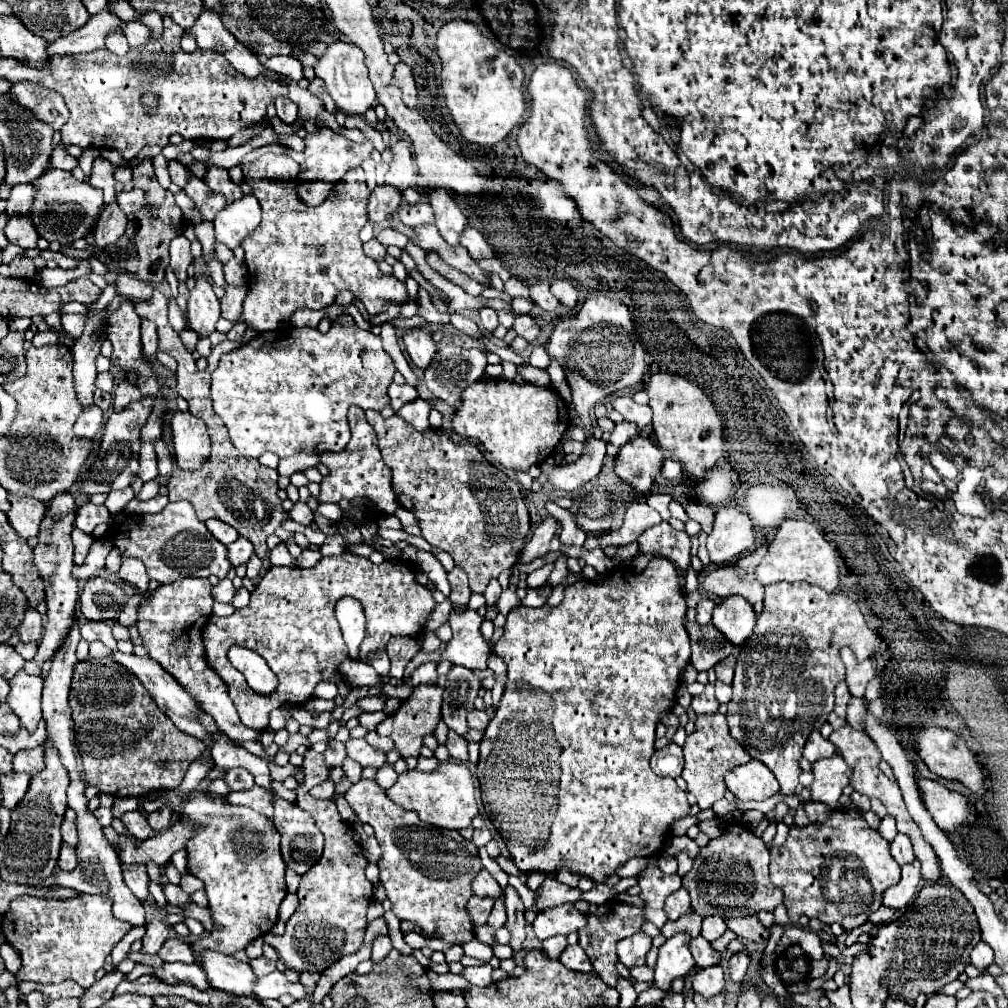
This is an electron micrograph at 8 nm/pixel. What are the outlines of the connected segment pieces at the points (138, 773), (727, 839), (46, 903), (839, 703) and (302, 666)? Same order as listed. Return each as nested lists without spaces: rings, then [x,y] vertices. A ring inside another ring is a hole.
[[[84,661],[76,665],[70,691],[70,707],[76,731],[76,745],[80,749],[84,765],[84,779],[88,785],[114,797],[142,797],[150,791],[172,791],[182,783],[188,765],[206,751],[204,741],[178,731],[174,723],[170,723],[170,719],[158,709],[154,699],[150,699],[150,693],[142,687],[136,675],[114,661]],[[166,759],[170,759],[170,767],[158,767],[158,763],[166,763]]]
[[[746,827],[726,831],[712,839],[694,859],[694,869],[684,877],[684,887],[690,891],[692,909],[698,915],[718,913],[724,919],[738,915],[756,915],[758,911],[774,911],[782,903],[782,889],[774,887],[768,877],[768,849],[760,837]]]
[[[80,895],[68,901],[18,897],[2,919],[2,933],[22,959],[18,981],[60,983],[70,979],[84,989],[94,985],[94,975],[104,967],[106,955],[130,929],[130,923],[114,919],[112,905],[106,905],[104,895]]]
[[[844,681],[838,683],[834,695],[836,695],[836,707],[834,707],[834,713],[840,715],[840,717],[846,717],[846,705],[848,705],[848,701],[850,701],[852,695],[850,695],[850,691],[848,691],[848,687],[846,687]]]
[[[342,553],[338,557],[322,557],[312,569],[272,567],[260,579],[248,607],[234,611],[230,617],[212,615],[204,627],[206,659],[228,685],[230,699],[234,701],[240,721],[246,727],[264,731],[272,709],[302,705],[312,697],[312,691],[320,681],[340,681],[338,665],[348,659],[348,647],[344,645],[334,607],[336,601],[346,595],[358,599],[364,609],[366,637],[360,645],[362,657],[370,651],[384,649],[390,637],[420,635],[430,611],[436,607],[432,593],[418,583],[412,567],[400,561],[384,561],[374,565],[366,557]],[[232,645],[244,645],[264,657],[268,667],[278,677],[278,687],[272,695],[262,697],[250,693],[242,673],[238,673],[228,661],[228,649]]]

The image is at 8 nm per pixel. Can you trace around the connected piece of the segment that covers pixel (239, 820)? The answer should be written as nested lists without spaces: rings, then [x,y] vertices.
[[[194,791],[182,807],[184,817],[198,825],[196,837],[186,845],[188,871],[204,881],[210,901],[208,909],[214,919],[214,929],[208,937],[198,939],[194,949],[214,949],[232,955],[276,925],[278,907],[286,897],[286,863],[280,855],[280,835],[268,817],[244,811],[244,807],[232,807],[222,797]]]

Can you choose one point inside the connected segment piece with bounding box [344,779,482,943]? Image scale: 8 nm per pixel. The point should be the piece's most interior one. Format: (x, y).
(426, 872)

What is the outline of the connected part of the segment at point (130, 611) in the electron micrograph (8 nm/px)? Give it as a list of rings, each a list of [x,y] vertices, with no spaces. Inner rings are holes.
[[[136,593],[136,595],[132,595],[128,601],[126,601],[126,605],[124,605],[124,609],[120,611],[120,615],[118,615],[118,623],[120,625],[126,625],[126,627],[130,627],[130,625],[134,625],[136,623],[136,613],[138,613],[138,605],[142,603],[142,597]]]

